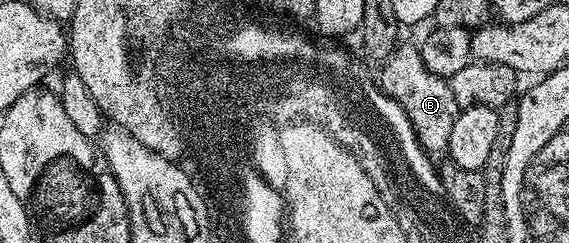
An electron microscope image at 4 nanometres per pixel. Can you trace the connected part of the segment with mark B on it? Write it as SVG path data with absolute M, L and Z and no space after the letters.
M397 44L379 69L378 89L402 107L424 152L429 155L443 154L448 147L450 130L454 128L454 119L461 111L460 104L454 99L451 84L445 78L428 72L426 63L422 63L420 50L415 44Z

